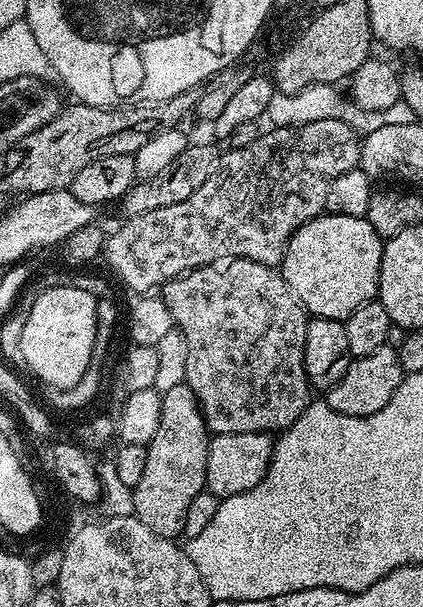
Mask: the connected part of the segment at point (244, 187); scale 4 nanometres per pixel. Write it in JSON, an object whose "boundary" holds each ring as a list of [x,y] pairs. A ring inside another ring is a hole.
{"boundary":[[[341,119],[268,128],[247,147],[228,148],[213,175],[189,199],[126,218],[120,229],[111,229],[102,256],[139,295],[214,261],[240,257],[282,266],[291,236],[326,210],[329,183],[358,166],[360,144],[360,134]]]}

